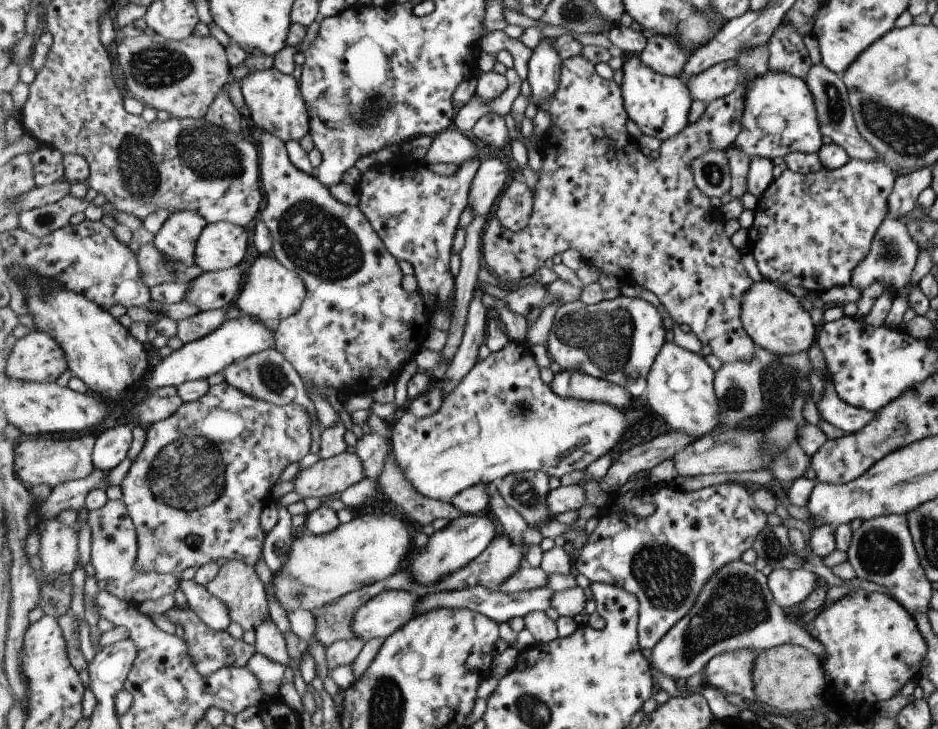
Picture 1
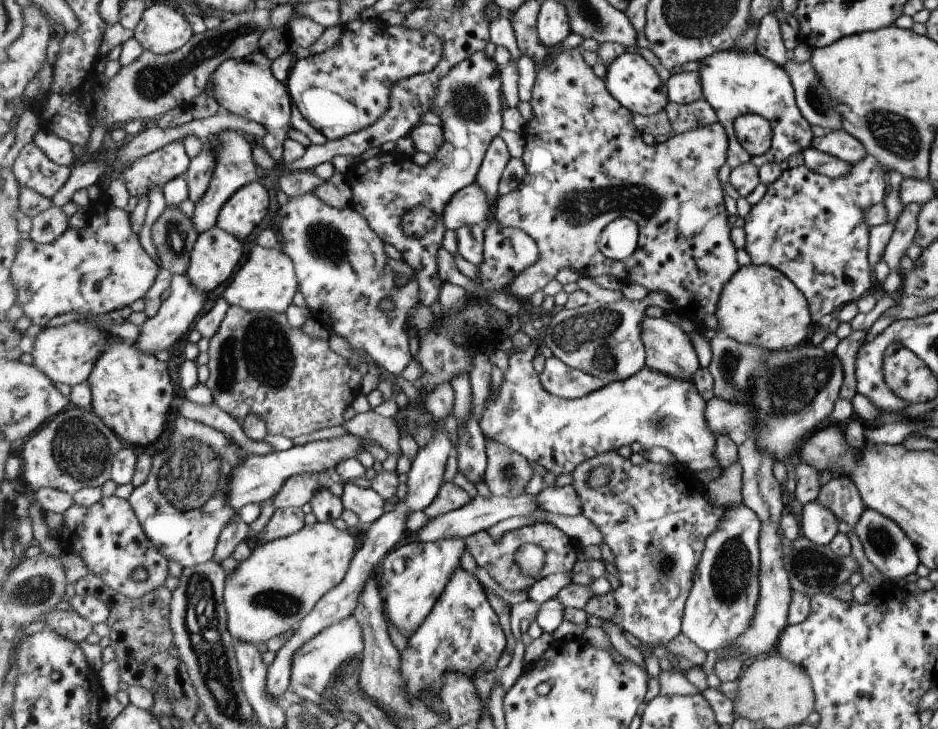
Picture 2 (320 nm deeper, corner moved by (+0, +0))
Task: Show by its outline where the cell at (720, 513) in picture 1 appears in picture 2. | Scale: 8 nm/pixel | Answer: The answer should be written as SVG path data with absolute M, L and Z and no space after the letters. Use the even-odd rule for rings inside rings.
M617 451L606 452L586 460L573 471L572 476L570 485L581 498L582 513L601 529L604 542L615 556L613 565L617 568L619 576L619 582L616 582L611 592L593 595L587 608L583 610L588 615L612 621L621 630L631 633L647 646L659 647L669 644L682 633L686 605L706 542L717 530L729 507L713 508L709 503L707 488L678 464L666 465L647 460L645 464L636 465L628 458L623 458ZM601 465L611 465L614 468L613 478L607 486L599 489L590 488L590 472Z

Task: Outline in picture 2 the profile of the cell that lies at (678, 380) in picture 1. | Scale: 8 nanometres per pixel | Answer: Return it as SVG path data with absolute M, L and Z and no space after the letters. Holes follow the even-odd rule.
M667 316L645 319L642 329L648 365L668 376L692 379L701 364L689 334Z

